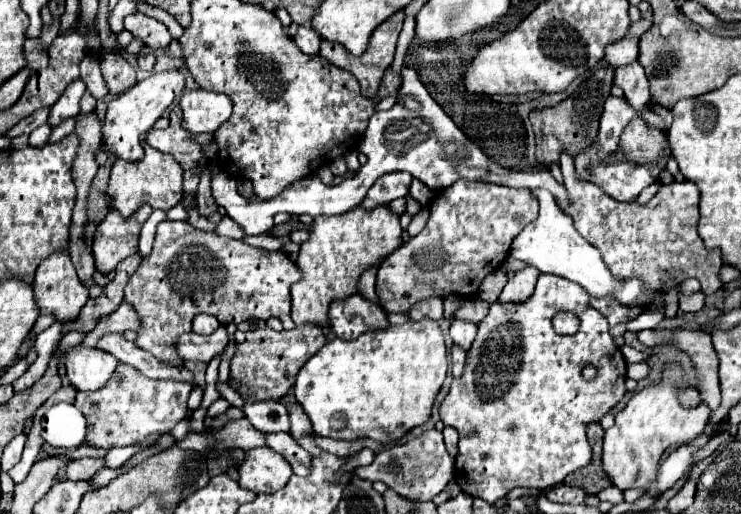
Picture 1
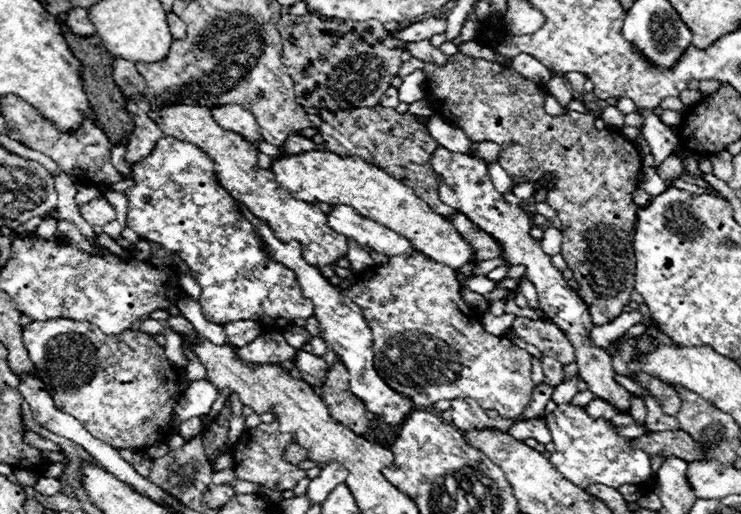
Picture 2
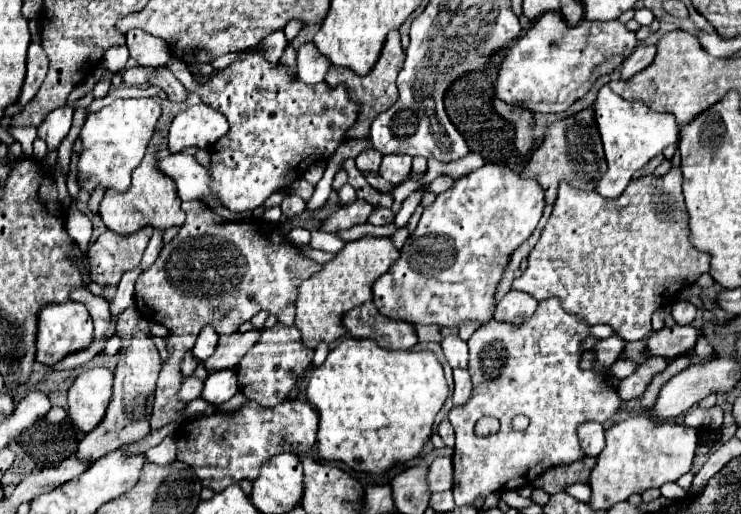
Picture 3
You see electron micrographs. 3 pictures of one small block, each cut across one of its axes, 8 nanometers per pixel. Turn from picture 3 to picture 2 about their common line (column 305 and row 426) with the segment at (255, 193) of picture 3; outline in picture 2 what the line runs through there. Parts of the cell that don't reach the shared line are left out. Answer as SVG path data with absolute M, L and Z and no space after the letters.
M46 320L24 326L24 346L34 362L38 378L46 384L54 406L74 416L94 438L118 450L146 450L166 442L172 436L174 406L182 396L178 374L162 346L144 332L124 332L124 336L106 336L94 324L74 320Z

